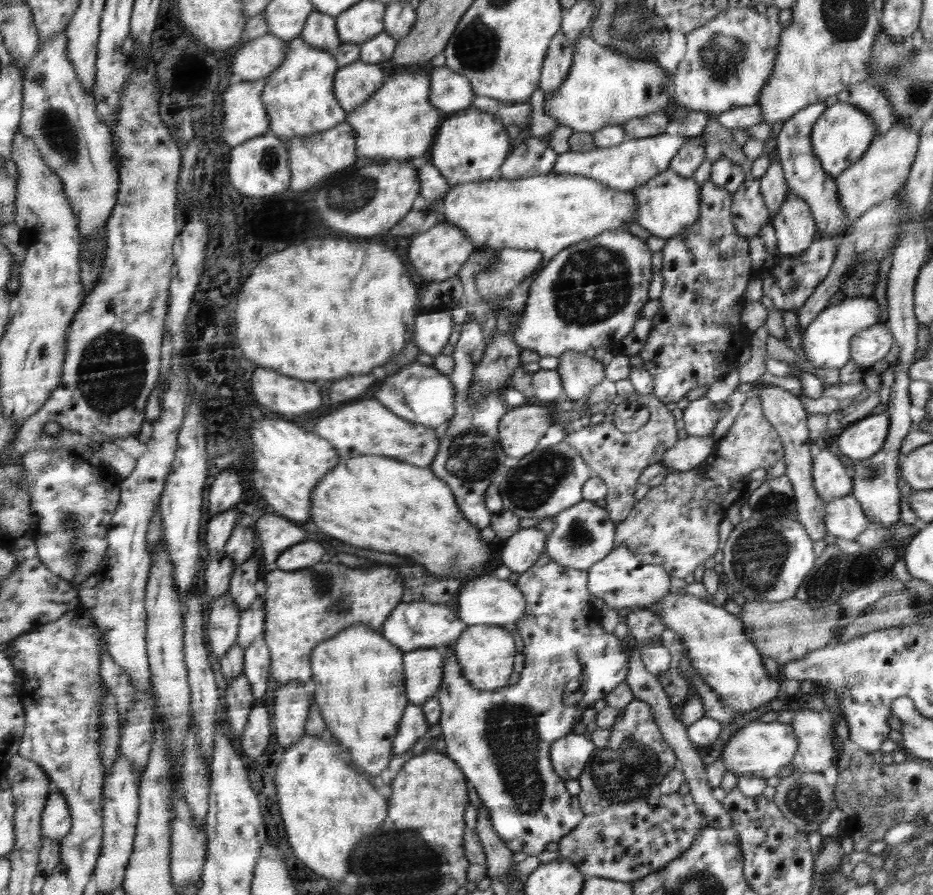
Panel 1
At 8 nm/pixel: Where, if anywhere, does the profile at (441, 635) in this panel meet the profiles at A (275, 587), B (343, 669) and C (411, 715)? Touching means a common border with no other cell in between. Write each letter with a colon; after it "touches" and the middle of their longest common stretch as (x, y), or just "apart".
A: touches (390, 613)
B: touches (390, 641)
C: apart

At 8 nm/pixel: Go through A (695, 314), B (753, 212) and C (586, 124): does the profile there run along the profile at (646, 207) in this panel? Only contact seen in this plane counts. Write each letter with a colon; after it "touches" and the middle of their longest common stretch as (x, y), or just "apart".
A: touches (694, 221)
B: apart
C: apart

